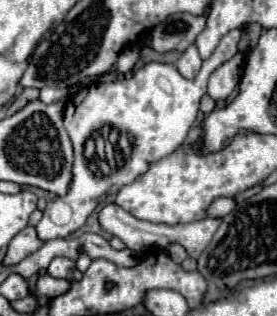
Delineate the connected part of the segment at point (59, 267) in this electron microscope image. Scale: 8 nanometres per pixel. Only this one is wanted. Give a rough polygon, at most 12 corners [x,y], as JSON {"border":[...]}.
{"border":[[55,258],[47,272],[53,278],[73,278],[75,262]]}

